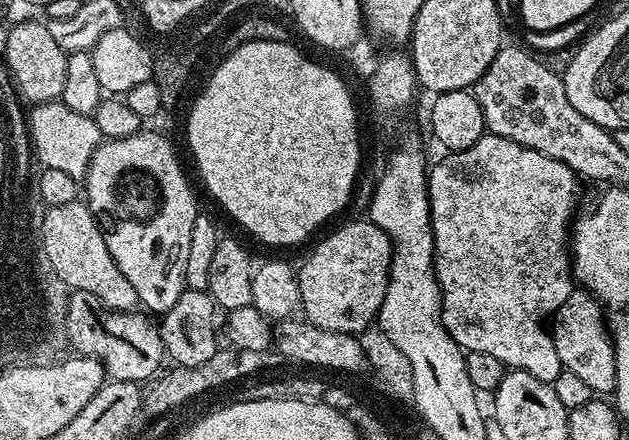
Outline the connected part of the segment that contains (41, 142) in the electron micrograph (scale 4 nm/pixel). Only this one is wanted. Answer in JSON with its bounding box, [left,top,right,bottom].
[26,100,102,179]

